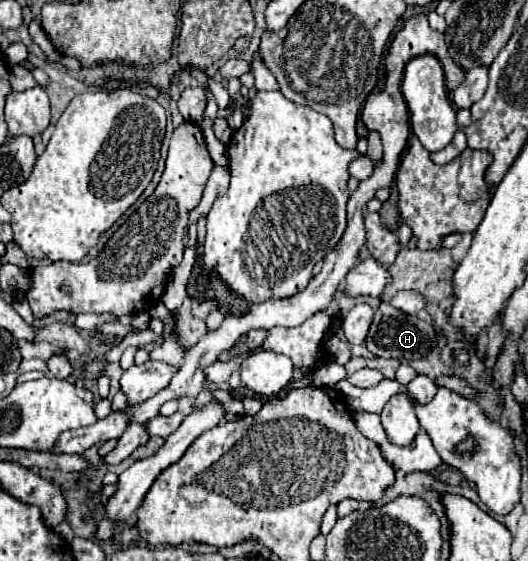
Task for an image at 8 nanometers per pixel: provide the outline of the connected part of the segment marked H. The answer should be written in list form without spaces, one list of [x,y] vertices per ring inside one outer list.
[[[382,302],[374,314],[374,322],[366,338],[366,348],[376,358],[396,358],[396,360],[406,360],[406,362],[420,360],[438,348],[436,328],[432,326],[432,322],[424,322],[418,316],[404,314],[396,310],[394,306],[390,306],[388,302]]]

